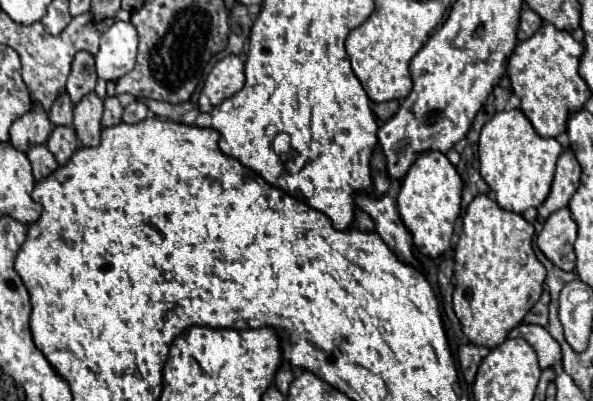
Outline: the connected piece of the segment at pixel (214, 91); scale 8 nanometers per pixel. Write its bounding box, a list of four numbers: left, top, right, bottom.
[200,55,244,111]

